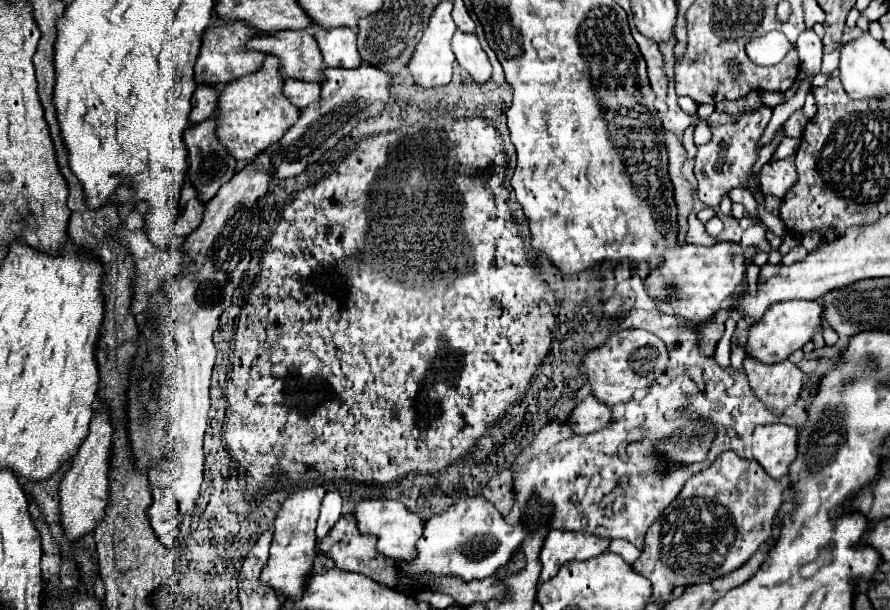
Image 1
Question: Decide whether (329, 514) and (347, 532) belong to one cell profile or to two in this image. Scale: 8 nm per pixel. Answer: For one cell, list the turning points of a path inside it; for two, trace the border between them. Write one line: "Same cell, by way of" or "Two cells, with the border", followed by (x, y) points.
Two cells, with the border (318, 542), (321, 542), (326, 536), (328, 536), (330, 530), (332, 530), (332, 528), (336, 525), (336, 522), (340, 520), (340, 518), (343, 516)

